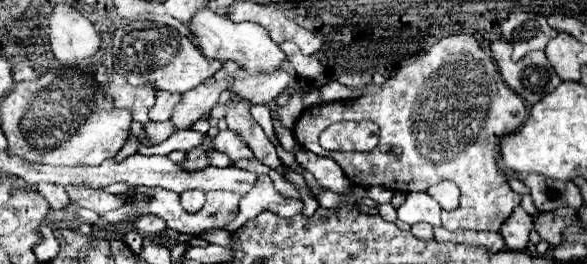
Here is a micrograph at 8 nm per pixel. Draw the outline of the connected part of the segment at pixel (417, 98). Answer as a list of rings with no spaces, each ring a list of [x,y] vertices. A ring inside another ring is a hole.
[[[457,34],[457,36],[439,40],[423,56],[419,56],[413,64],[403,66],[395,76],[391,76],[383,84],[383,88],[377,94],[365,94],[355,100],[341,100],[341,102],[311,106],[297,120],[295,138],[305,150],[315,152],[319,156],[331,156],[355,186],[363,186],[363,188],[383,186],[383,188],[399,190],[399,192],[427,192],[433,184],[451,180],[459,186],[461,198],[459,198],[457,210],[451,210],[449,214],[441,214],[443,228],[447,228],[451,232],[455,232],[455,230],[499,232],[503,222],[521,204],[521,194],[511,190],[505,174],[501,172],[501,168],[497,168],[499,142],[501,142],[503,134],[517,130],[525,122],[525,118],[527,118],[527,110],[525,110],[523,98],[519,94],[515,94],[503,82],[493,58],[481,50],[481,46],[477,44],[477,40],[473,36]],[[341,120],[371,120],[371,122],[375,122],[381,128],[379,144],[369,152],[359,152],[359,150],[347,150],[347,140],[333,140],[333,142],[339,142],[337,150],[331,150],[331,146],[327,150],[321,142],[321,132],[327,126],[331,126],[333,122],[341,122]]]

